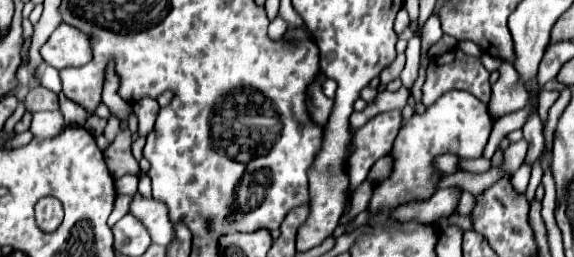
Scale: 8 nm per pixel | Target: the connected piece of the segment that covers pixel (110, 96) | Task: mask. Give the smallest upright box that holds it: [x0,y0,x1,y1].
[102,65,132,123]

